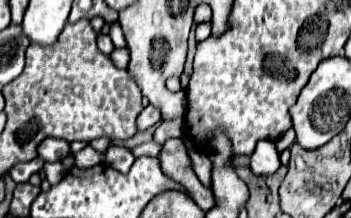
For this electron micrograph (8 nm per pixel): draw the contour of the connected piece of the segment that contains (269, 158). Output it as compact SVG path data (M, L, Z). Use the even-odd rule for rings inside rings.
M260 140L254 154L250 168L256 176L272 176L280 168L280 152L276 150L274 142L270 140Z

